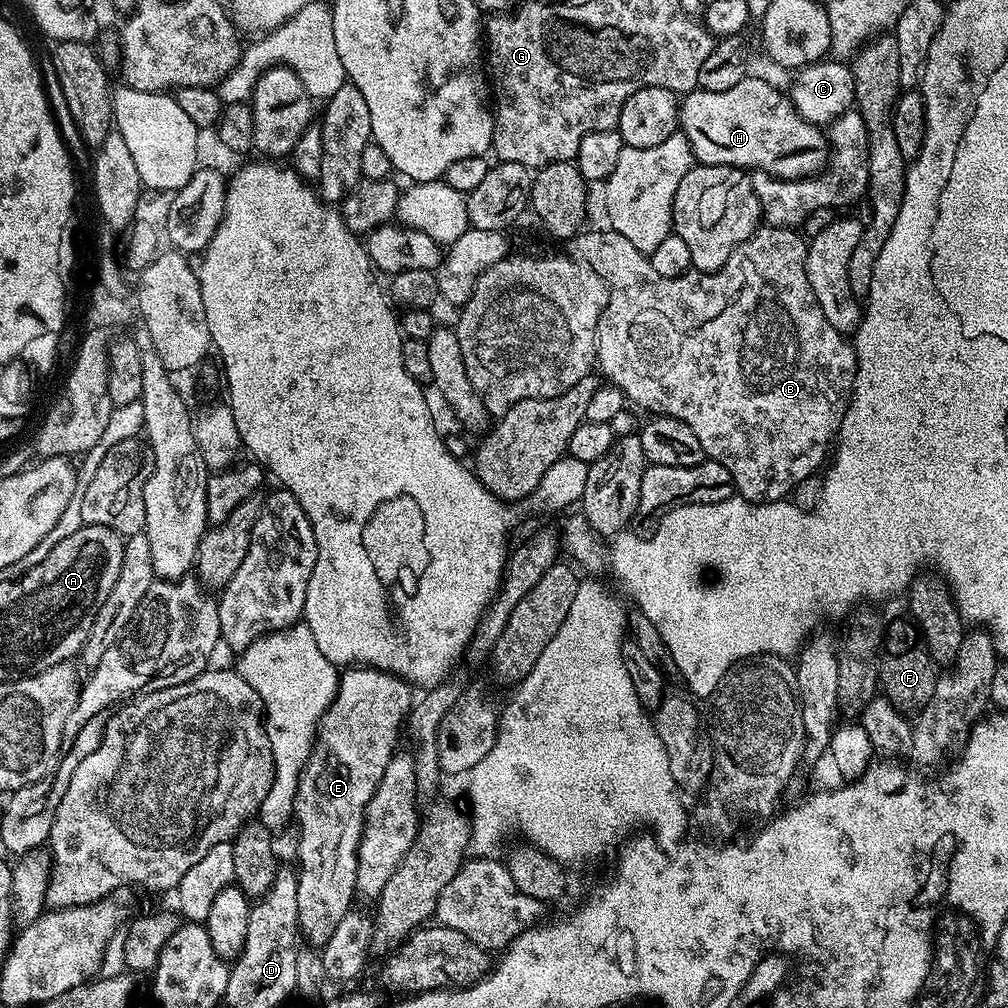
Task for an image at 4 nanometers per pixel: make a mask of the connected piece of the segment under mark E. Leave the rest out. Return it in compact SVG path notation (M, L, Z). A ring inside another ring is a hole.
M348 666L339 673L334 698L320 720L320 731L316 734L316 742L312 745L312 753L308 756L308 763L304 765L304 771L300 774L294 813L294 824L300 827L300 864L298 863L298 875L296 877L298 882L298 932L309 945L323 946L334 933L334 928L338 925L342 916L353 907L352 898L354 899L357 895L356 855L358 854L358 846L360 845L360 838L364 829L366 806L370 802L374 790L378 790L378 782L382 782L382 774L386 770L386 762L390 762L390 758L398 751L399 744L396 743L400 740L400 728L402 732L406 724L406 717L409 715L414 703L414 695L412 696L411 691L413 692L413 689L407 680L402 680L398 676L391 676L389 672L380 672L377 668L367 666Z

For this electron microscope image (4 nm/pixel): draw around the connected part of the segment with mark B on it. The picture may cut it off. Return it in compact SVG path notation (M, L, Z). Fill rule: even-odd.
M761 226L754 235L746 238L746 242L742 242L742 246L738 246L738 250L734 250L734 254L730 254L726 266L722 266L717 272L689 270L686 275L678 278L662 278L662 274L654 270L651 259L640 252L638 246L622 238L622 234L611 230L588 231L581 230L571 237L567 241L566 252L572 259L589 264L598 275L608 281L608 305L596 327L596 359L598 368L601 368L599 371L605 377L608 375L607 379L619 388L631 403L633 400L637 409L645 408L648 414L673 416L686 422L686 426L694 430L698 442L702 442L705 457L726 466L726 470L730 470L732 475L733 489L742 499L749 500L752 504L769 504L791 497L802 478L817 475L837 439L842 418L852 401L852 387L856 385L856 349L845 333L839 332L830 324L822 306L818 306L818 298L814 298L814 290L810 286L806 270L808 240L794 228Z

